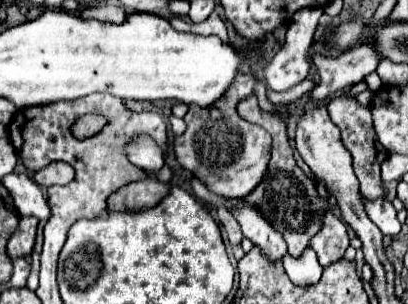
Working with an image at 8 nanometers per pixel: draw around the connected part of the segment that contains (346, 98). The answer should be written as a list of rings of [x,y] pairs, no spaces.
[[[341,93],[337,97],[333,97],[329,101],[329,117],[331,121],[341,129],[341,139],[347,147],[347,151],[351,153],[353,157],[353,169],[355,169],[355,175],[361,183],[361,189],[365,189],[365,197],[367,199],[377,199],[377,197],[383,197],[385,191],[383,191],[383,183],[381,183],[381,163],[385,161],[387,157],[387,151],[383,151],[383,145],[377,141],[377,135],[375,135],[375,129],[373,129],[373,119],[371,119],[371,111],[363,105],[357,103],[355,97],[347,95],[347,93]]]

